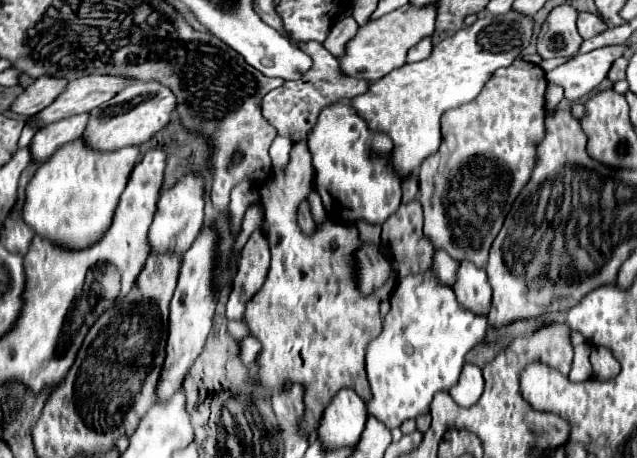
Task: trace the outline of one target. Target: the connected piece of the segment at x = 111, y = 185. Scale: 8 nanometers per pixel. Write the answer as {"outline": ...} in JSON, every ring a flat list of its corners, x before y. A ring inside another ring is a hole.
{"outline":[[75,139,63,147,59,147,51,159,47,159,33,179,27,185,27,201,23,207,23,219,25,223,37,233,51,241,57,241,59,245,67,245,67,249,83,249,91,243,99,241,99,235,107,231,113,219,113,211,117,207,117,201,127,185,127,179,141,159,139,147,123,147,117,151,95,151,83,143,83,139]]}

